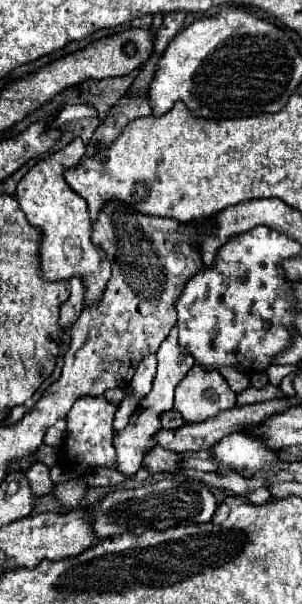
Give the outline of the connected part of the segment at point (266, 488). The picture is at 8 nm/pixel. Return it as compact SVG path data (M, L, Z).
M267 482L267 484L263 484L261 488L255 488L255 490L251 490L251 492L245 492L245 496L247 496L253 504L263 504L263 502L271 500L271 486L269 486L269 482Z

